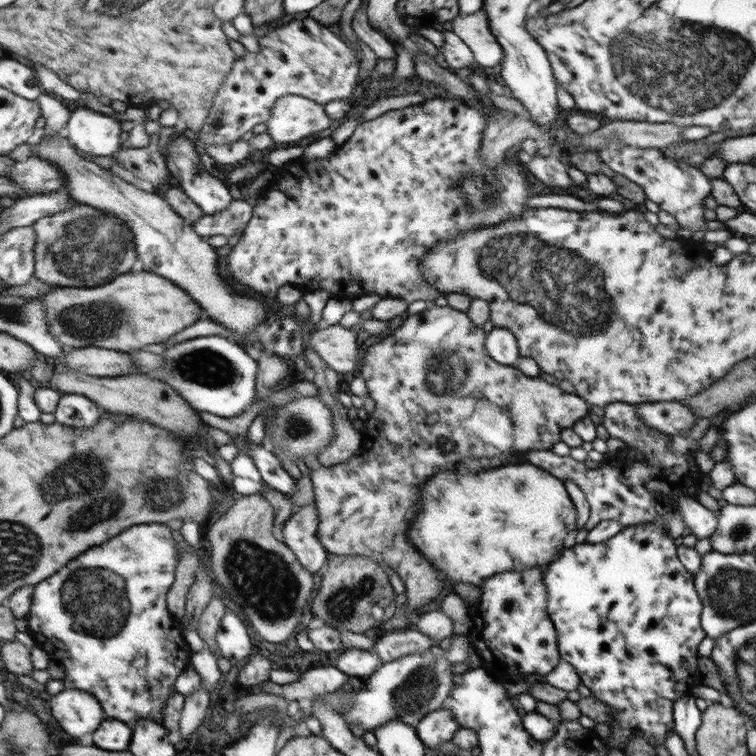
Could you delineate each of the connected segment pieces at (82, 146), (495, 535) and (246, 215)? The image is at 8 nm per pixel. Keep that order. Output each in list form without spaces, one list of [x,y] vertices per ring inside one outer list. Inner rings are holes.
[[[88,104],[73,112],[66,133],[79,150],[94,156],[114,157],[126,146],[122,140],[122,121],[111,118]]]
[[[529,462],[478,474],[440,474],[440,478],[432,482],[432,486],[425,482],[421,484],[420,490],[421,498],[424,496],[424,514],[417,514],[409,526],[410,544],[441,573],[447,574],[454,585],[466,582],[480,588],[487,578],[499,572],[548,566],[561,556],[560,550],[564,548],[564,538],[568,536],[568,532],[577,528],[576,510],[565,484],[552,472]]]
[[[236,197],[229,209],[213,215],[205,215],[193,226],[202,236],[210,237],[216,234],[236,236],[244,232],[252,218],[253,209],[245,199]]]

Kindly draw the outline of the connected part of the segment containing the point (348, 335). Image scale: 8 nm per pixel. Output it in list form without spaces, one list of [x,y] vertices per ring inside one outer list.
[[[339,324],[320,327],[307,334],[306,342],[308,348],[314,349],[332,370],[343,375],[358,368],[360,350],[354,330]]]

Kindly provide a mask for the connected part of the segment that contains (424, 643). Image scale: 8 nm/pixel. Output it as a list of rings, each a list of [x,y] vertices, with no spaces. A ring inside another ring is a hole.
[[[408,628],[405,631],[396,631],[377,639],[373,646],[381,662],[390,662],[401,656],[425,651],[429,648],[438,647],[429,636],[418,632],[416,628]]]

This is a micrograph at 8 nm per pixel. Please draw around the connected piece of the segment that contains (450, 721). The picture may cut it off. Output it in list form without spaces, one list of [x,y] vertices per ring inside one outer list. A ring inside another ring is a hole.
[[[440,709],[432,711],[422,718],[415,726],[416,734],[425,744],[426,749],[434,750],[446,741],[450,741],[455,732],[458,732],[460,723],[450,712],[450,709]]]

